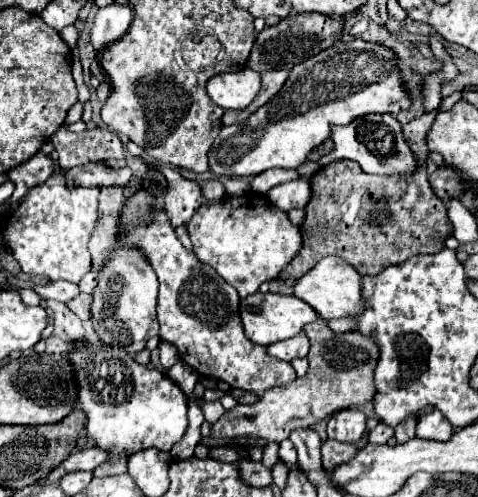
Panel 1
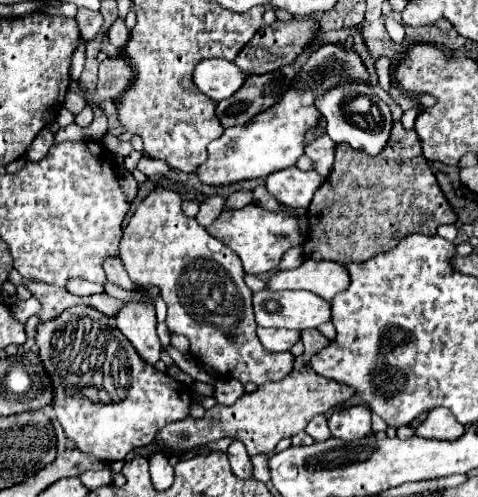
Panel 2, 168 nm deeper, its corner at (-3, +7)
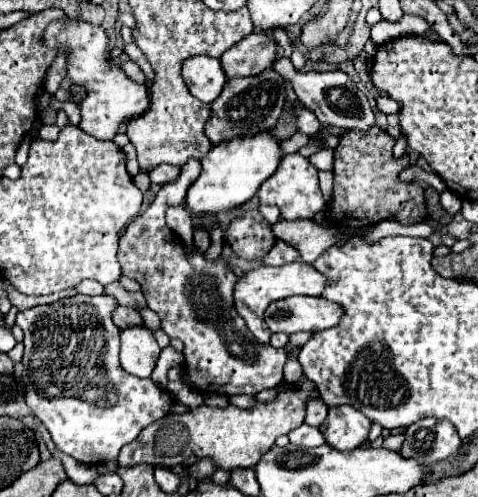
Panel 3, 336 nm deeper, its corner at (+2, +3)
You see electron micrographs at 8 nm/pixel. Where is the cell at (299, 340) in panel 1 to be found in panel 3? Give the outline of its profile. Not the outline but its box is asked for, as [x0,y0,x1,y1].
[234,260,326,344]

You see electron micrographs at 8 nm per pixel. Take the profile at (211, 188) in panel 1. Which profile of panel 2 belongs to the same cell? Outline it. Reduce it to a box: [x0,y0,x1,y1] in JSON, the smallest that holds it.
[195,196,225,228]

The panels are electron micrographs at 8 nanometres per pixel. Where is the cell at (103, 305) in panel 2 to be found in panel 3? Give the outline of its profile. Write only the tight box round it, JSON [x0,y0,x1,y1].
[112,306,142,330]

